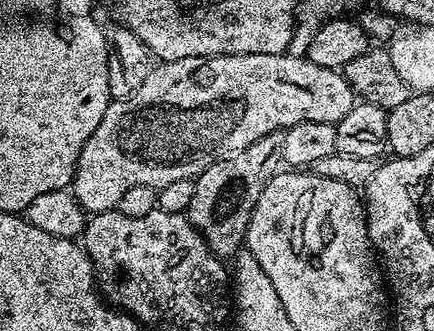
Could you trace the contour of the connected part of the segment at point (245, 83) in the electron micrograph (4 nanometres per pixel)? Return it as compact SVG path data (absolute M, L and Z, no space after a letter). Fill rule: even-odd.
M251 53L250 55L222 55L203 59L187 57L173 61L160 61L152 68L150 75L146 75L146 83L142 83L142 87L138 87L134 95L113 100L106 107L106 115L102 115L102 123L98 123L94 135L90 135L90 139L86 139L86 147L82 147L70 191L76 196L76 202L82 206L85 214L106 213L115 210L118 199L122 199L122 195L125 191L130 191L130 187L154 187L159 190L166 187L166 183L174 183L178 179L195 179L203 169L210 167L210 163L220 161L231 153L237 153L250 147L250 143L254 143L262 135L278 133L294 127L294 123L306 123L307 121L335 125L352 110L357 101L358 98L352 92L350 83L346 83L343 72L318 67L318 63L309 61L307 56L295 57L289 53Z

